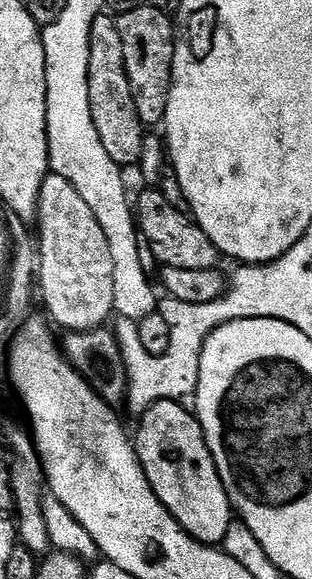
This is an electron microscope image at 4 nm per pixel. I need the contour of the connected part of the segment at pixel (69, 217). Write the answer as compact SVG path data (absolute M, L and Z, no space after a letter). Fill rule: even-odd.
M52 194L44 202L52 206L44 206L44 222L36 222L36 249L38 286L44 289L47 317L68 332L103 327L114 314L114 260L106 232L78 194Z

